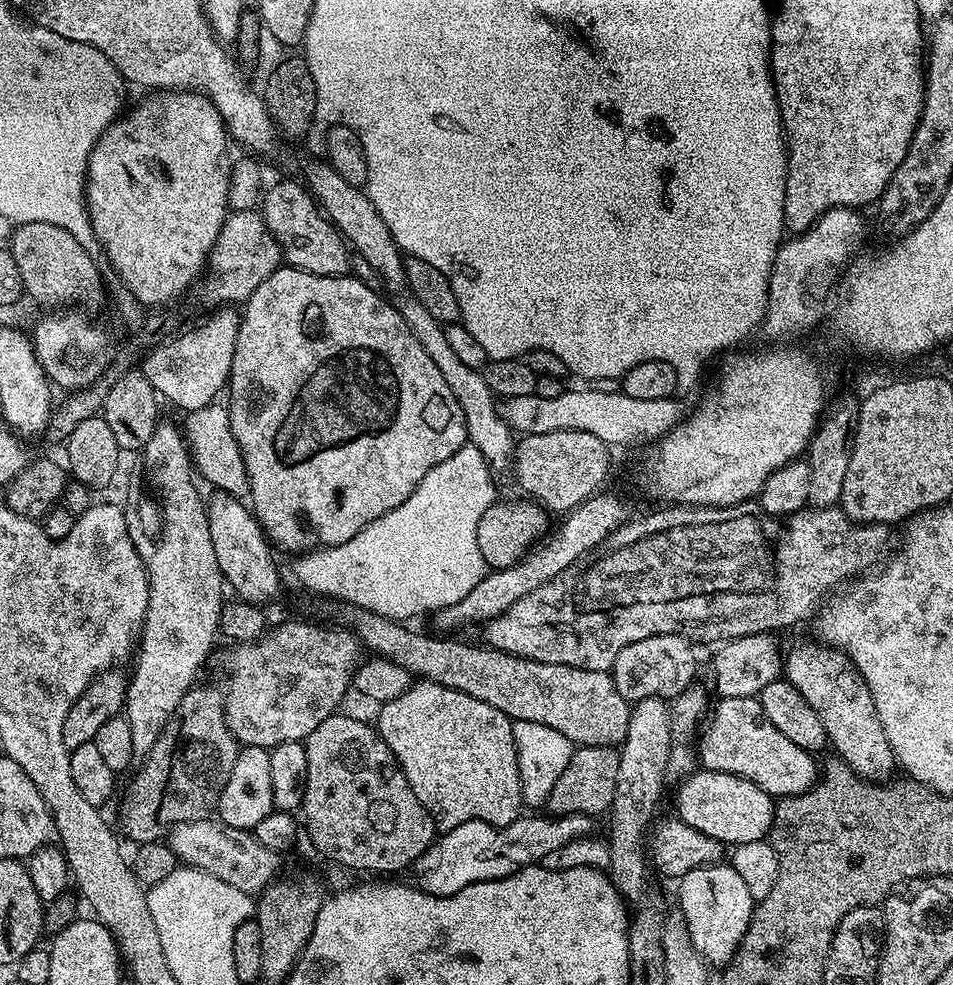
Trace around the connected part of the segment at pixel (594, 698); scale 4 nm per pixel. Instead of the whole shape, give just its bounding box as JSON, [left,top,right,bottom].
[339,606,632,748]

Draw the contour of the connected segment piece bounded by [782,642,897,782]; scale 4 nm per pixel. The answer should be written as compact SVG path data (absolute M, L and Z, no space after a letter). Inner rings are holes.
M823 642L815 643L796 644L789 652L787 649L782 660L783 675L810 702L814 714L822 718L831 751L836 751L833 753L863 780L887 781L893 775L892 768L897 767L896 755L890 750L890 742L886 742L882 722L878 722L870 686L866 686L862 674L845 652Z

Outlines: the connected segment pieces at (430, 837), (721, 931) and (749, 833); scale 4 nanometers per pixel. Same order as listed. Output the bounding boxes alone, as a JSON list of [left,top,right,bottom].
[[302,714,438,872],[678,862,754,966],[675,770,773,846]]

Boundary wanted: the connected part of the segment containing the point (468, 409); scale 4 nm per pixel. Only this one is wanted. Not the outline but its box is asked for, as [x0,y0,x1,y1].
[395,295,514,473]

